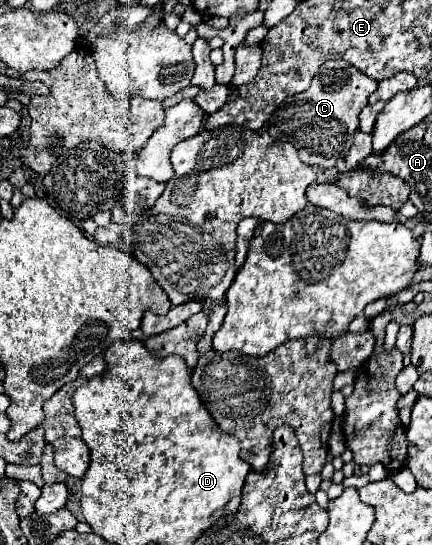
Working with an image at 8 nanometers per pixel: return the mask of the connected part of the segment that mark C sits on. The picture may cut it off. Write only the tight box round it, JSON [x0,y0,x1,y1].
[267,60,377,168]

